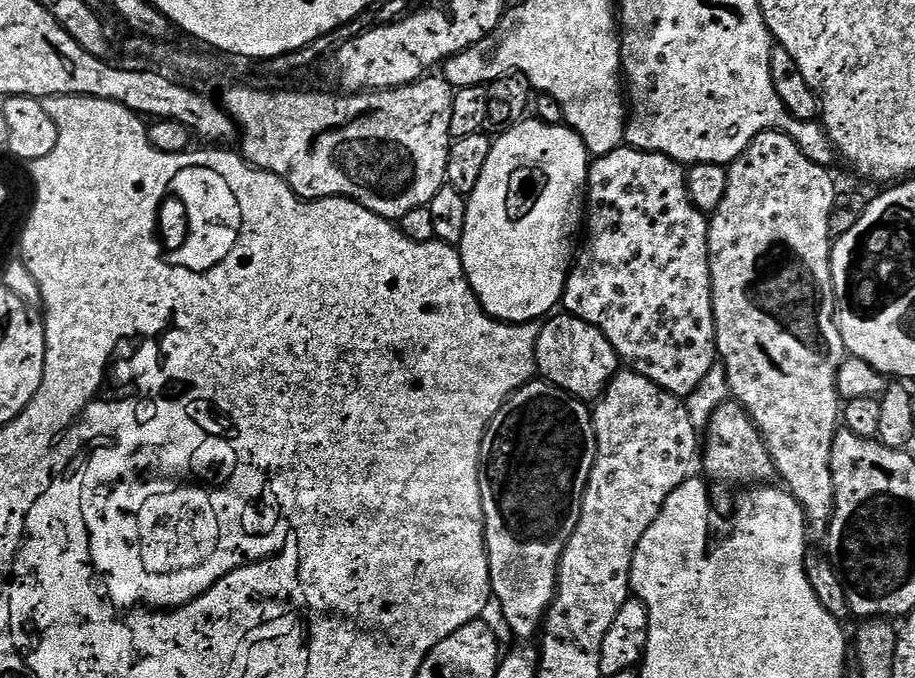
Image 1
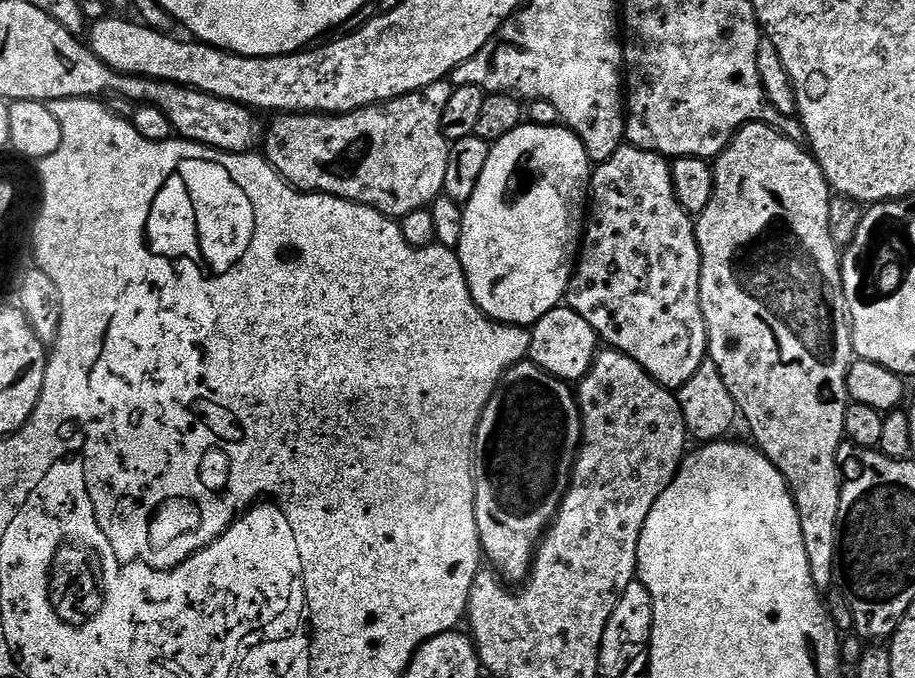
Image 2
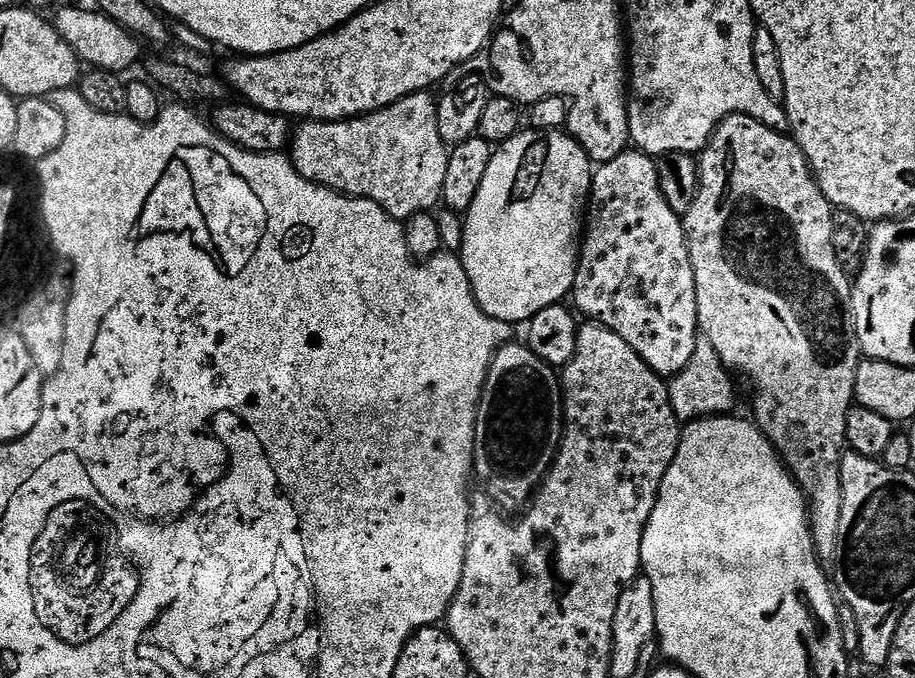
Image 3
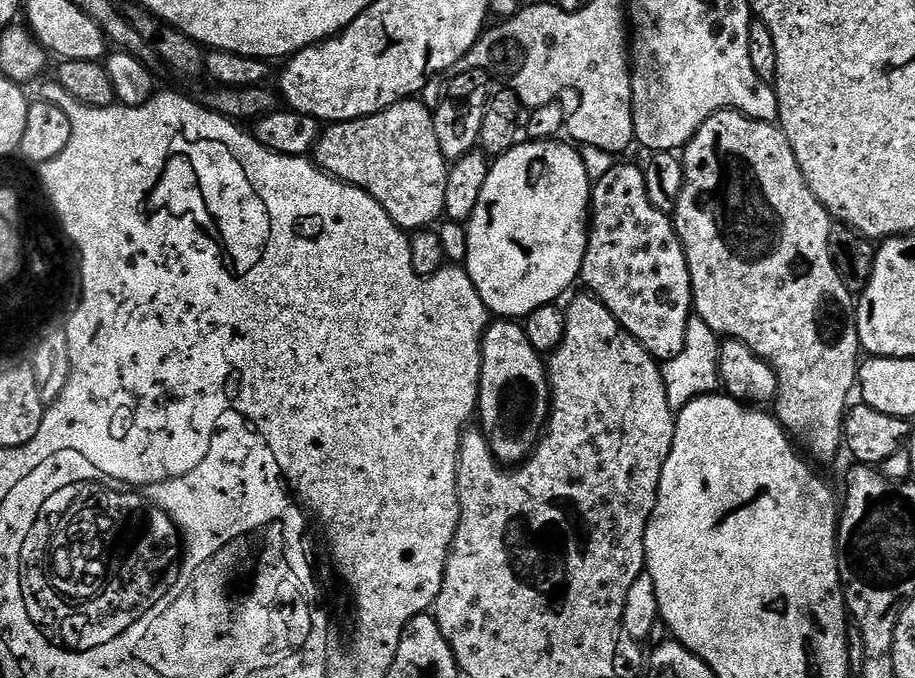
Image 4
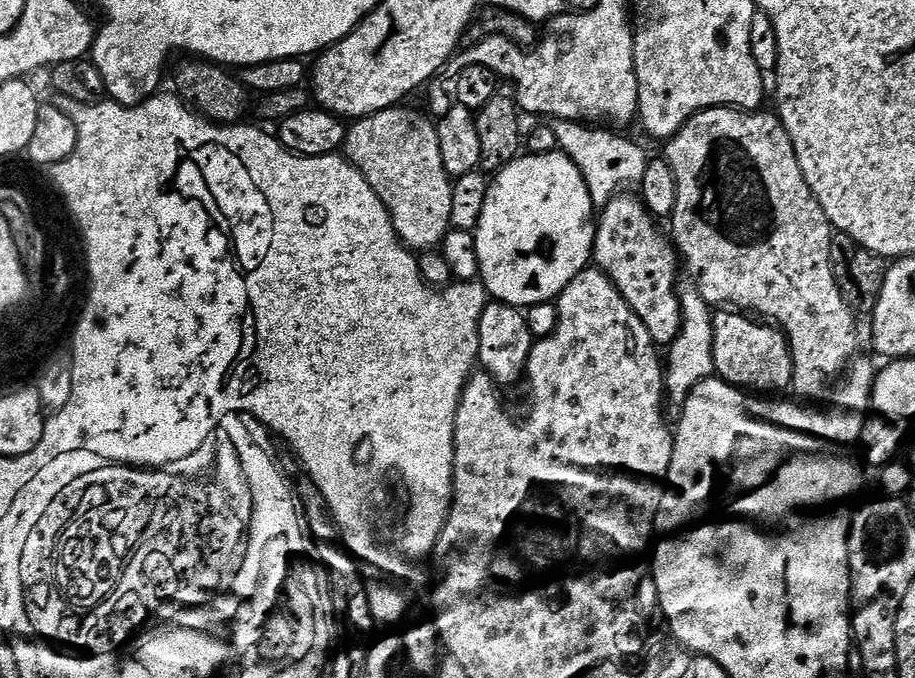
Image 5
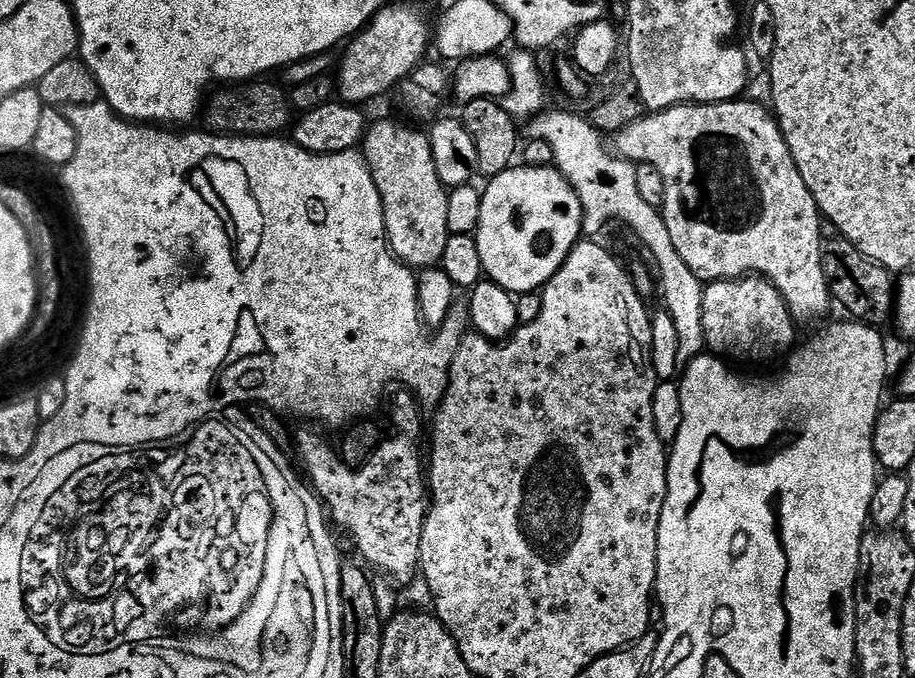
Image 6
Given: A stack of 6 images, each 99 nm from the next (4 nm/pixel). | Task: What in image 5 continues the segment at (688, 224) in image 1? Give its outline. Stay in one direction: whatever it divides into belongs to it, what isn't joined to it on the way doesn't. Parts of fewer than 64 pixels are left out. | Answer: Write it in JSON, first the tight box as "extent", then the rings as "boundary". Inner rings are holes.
{"extent":[592,194,682,346],"boundary":[[[628,194],[613,196],[599,209],[592,260],[595,267],[611,278],[630,310],[642,318],[642,326],[650,330],[653,344],[667,346],[680,332],[678,281],[682,276],[682,261],[675,243],[660,233],[657,217],[644,207],[639,195],[624,195]]]}

